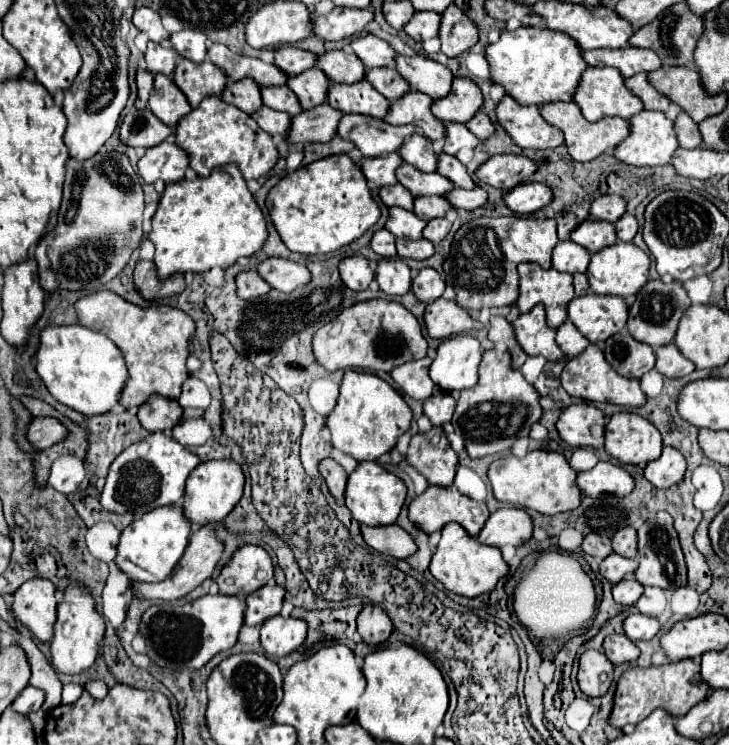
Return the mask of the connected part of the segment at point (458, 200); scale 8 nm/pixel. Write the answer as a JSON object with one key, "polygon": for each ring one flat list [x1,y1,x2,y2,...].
{"polygon":[[474,187,474,189,452,189,450,193,444,195,444,199,456,207,456,209,478,209,486,203,486,191,480,189,480,187]]}

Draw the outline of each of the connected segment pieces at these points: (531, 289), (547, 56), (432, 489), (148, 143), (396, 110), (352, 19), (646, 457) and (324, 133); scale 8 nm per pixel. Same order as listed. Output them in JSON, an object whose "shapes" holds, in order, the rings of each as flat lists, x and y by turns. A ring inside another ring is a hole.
{"shapes":[[[520,263,518,265,520,273,520,297,516,301,520,313,528,313,534,305,542,303,546,307,546,321,552,329,558,329,566,321,566,307,570,299,574,297,574,287,572,287,572,275,560,273,556,269,542,269,536,263]],[[518,27,516,31,502,31,498,43,486,47,484,57,490,65,490,79,502,85,506,95,520,105,544,105,550,101,572,101,572,93,580,81,584,65,576,41,566,33,552,33,546,29]],[[430,485,422,495,418,495,418,497,410,503,408,511,410,511,410,513,408,513,408,515,410,515,410,521,412,521,418,529,422,529,424,533,428,533,428,535,434,533,434,531,438,531,438,529,442,529,446,523,454,521,454,523,460,523,472,537,478,537,480,529,484,527,484,523,486,523,486,519,488,519,488,515,490,515,486,503,480,503,480,501,474,501,474,499,462,495,454,485,450,485,450,487]],[[150,109,130,111,120,125,120,143,128,147,154,147,172,133,172,127,164,125]],[[408,91,404,97,400,97,398,101,390,103,390,109,384,117,384,121,388,121,390,125,414,125,422,131,422,135,426,139,440,141,444,139,444,123,436,121,436,117,432,117,430,111,432,99,426,93,420,91]],[[334,7,328,15,312,17,312,33,324,41,338,41,364,31,372,19,372,9,356,11,348,7]],[[616,413,606,425,606,451,620,463,648,463,662,453,660,431,636,413]],[[328,103,316,109,302,111,292,117,286,141,288,143,328,143,336,135,336,125,340,121,340,111,332,109]]]}

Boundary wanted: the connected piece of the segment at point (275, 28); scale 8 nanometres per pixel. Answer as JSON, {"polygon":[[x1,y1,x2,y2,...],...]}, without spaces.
{"polygon":[[272,1,262,5,246,23,246,43,254,49,278,49,310,37,308,17,312,13,296,1]]}

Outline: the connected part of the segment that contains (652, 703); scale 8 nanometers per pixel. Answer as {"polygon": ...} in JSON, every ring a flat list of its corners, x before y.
{"polygon":[[678,661,676,665,660,665,660,667,630,667,622,673,616,695,614,709,610,715,610,725,622,729,624,725,636,725,646,719,654,709,664,709,672,717,686,715,696,703,700,703,708,695,708,687,700,681,700,665,696,661]]}

